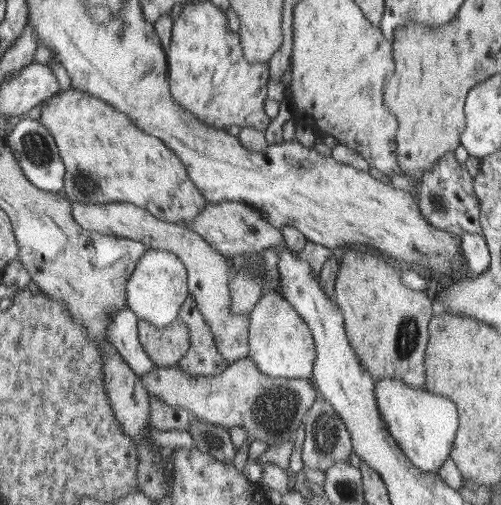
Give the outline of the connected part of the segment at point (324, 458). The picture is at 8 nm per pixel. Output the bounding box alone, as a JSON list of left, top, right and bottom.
[301,400,352,471]

